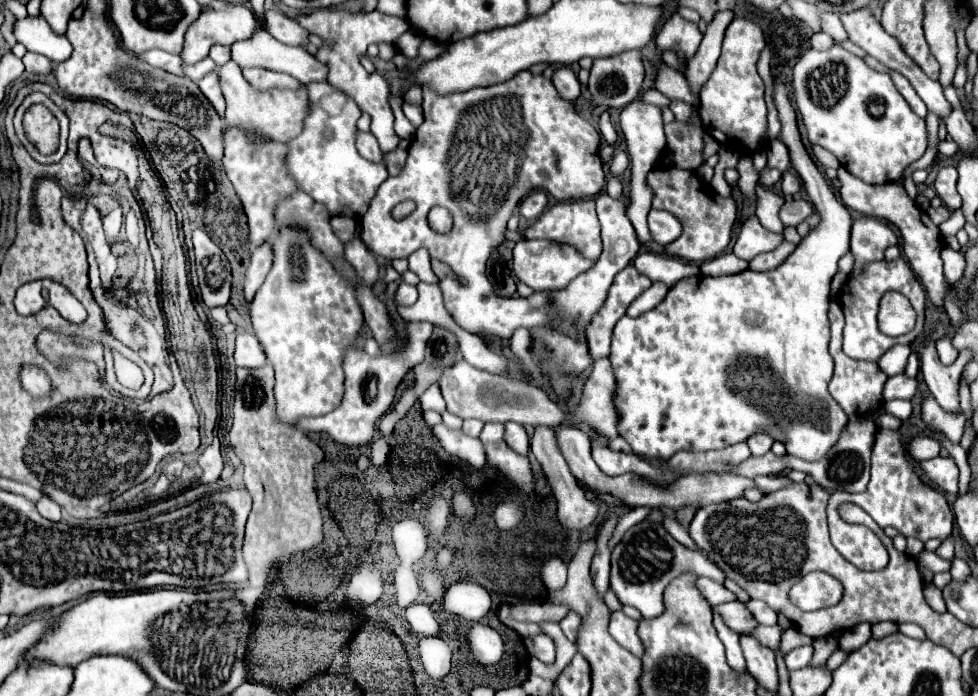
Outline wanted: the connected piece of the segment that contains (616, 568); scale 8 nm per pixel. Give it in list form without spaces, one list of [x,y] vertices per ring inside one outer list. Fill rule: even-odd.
[[[642,520],[624,534],[622,542],[612,552],[610,586],[622,604],[638,608],[644,618],[656,618],[664,612],[664,590],[674,578],[678,578],[684,572],[692,572],[696,576],[708,576],[718,584],[724,584],[724,572],[720,572],[720,568],[712,564],[706,556],[702,556],[698,550],[690,550],[680,542],[676,542],[664,530],[662,524]]]

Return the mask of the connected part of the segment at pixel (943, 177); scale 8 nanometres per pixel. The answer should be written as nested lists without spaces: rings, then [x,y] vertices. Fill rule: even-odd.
[[[944,166],[944,168],[938,170],[936,182],[934,182],[936,194],[942,198],[942,202],[950,210],[959,209],[962,205],[962,199],[956,192],[956,180],[958,180],[956,168],[954,166]]]

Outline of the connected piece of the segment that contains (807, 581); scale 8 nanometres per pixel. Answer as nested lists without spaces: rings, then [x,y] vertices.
[[[810,572],[790,590],[790,600],[802,610],[820,610],[838,604],[842,586],[824,572]]]

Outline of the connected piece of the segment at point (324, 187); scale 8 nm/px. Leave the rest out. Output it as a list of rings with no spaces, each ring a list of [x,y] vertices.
[[[328,82],[308,84],[310,114],[304,120],[302,134],[288,142],[286,166],[294,176],[294,180],[300,184],[300,188],[306,194],[310,194],[316,202],[326,204],[332,216],[342,214],[342,216],[360,220],[366,214],[378,186],[388,178],[388,172],[384,164],[372,164],[358,154],[356,122],[362,116],[362,110],[350,96],[346,96],[346,104],[340,108],[336,116],[328,114],[320,106],[320,98],[332,92],[336,92],[336,88],[332,88]]]

